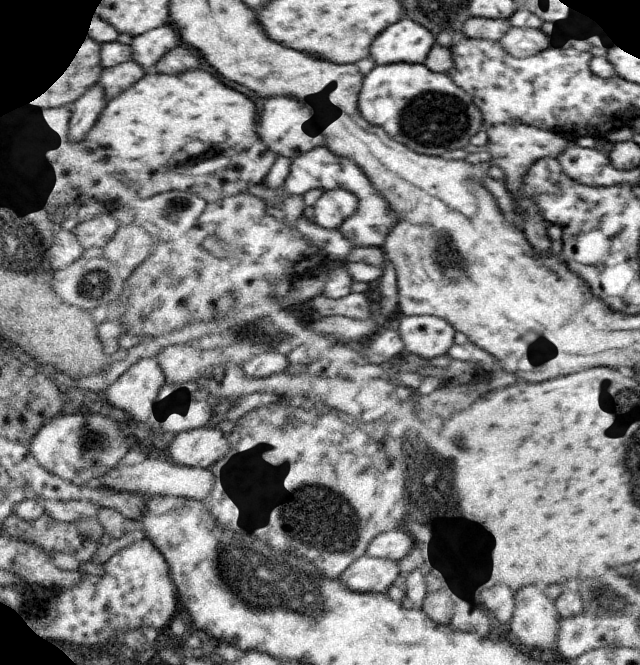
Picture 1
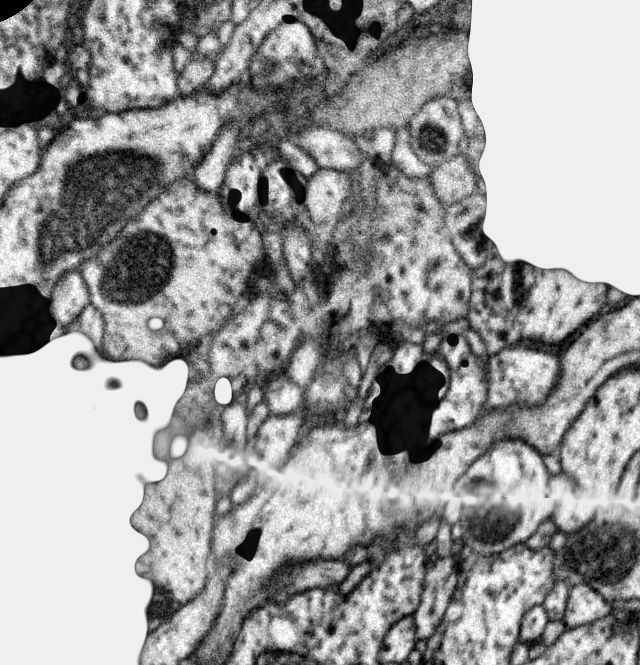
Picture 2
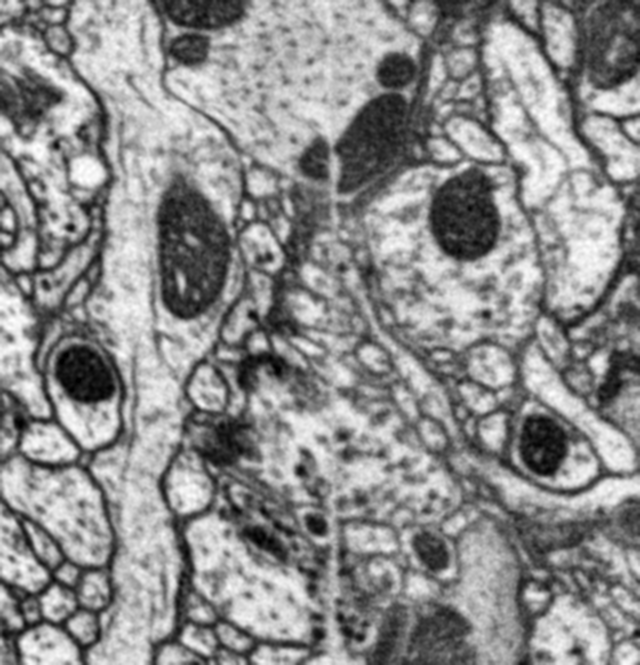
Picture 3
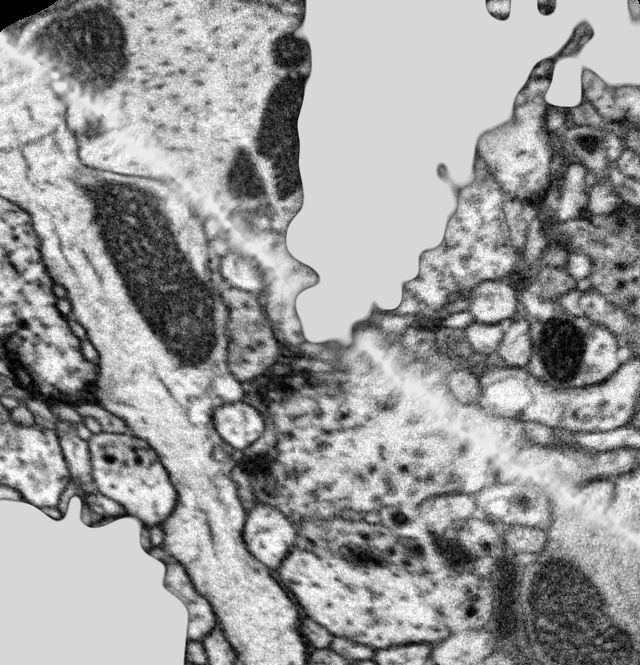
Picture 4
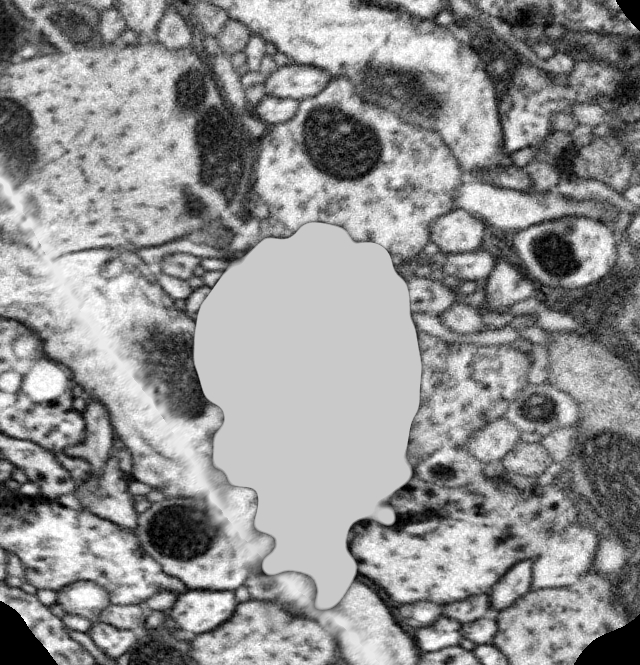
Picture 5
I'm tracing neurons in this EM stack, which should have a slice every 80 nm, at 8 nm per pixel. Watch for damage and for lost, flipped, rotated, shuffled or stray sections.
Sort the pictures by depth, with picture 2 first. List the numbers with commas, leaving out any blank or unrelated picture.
2, 1, 5, 3, 4

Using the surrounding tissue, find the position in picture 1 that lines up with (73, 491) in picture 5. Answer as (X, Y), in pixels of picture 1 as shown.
(547, 145)

